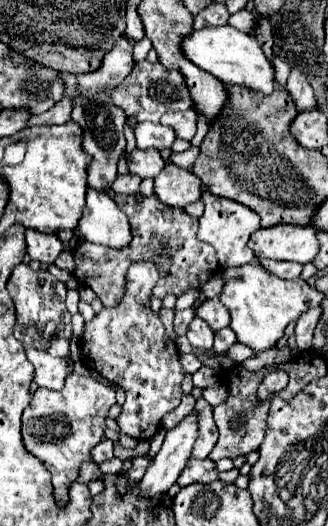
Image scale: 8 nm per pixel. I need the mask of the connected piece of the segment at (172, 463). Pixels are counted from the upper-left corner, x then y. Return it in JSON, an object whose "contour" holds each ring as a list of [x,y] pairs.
{"contour":[[[192,412],[176,428],[168,430],[160,452],[156,454],[154,462],[146,468],[146,474],[138,484],[140,498],[154,498],[158,494],[168,492],[168,488],[176,482],[176,478],[184,470],[194,440],[196,440],[196,414]]]}

